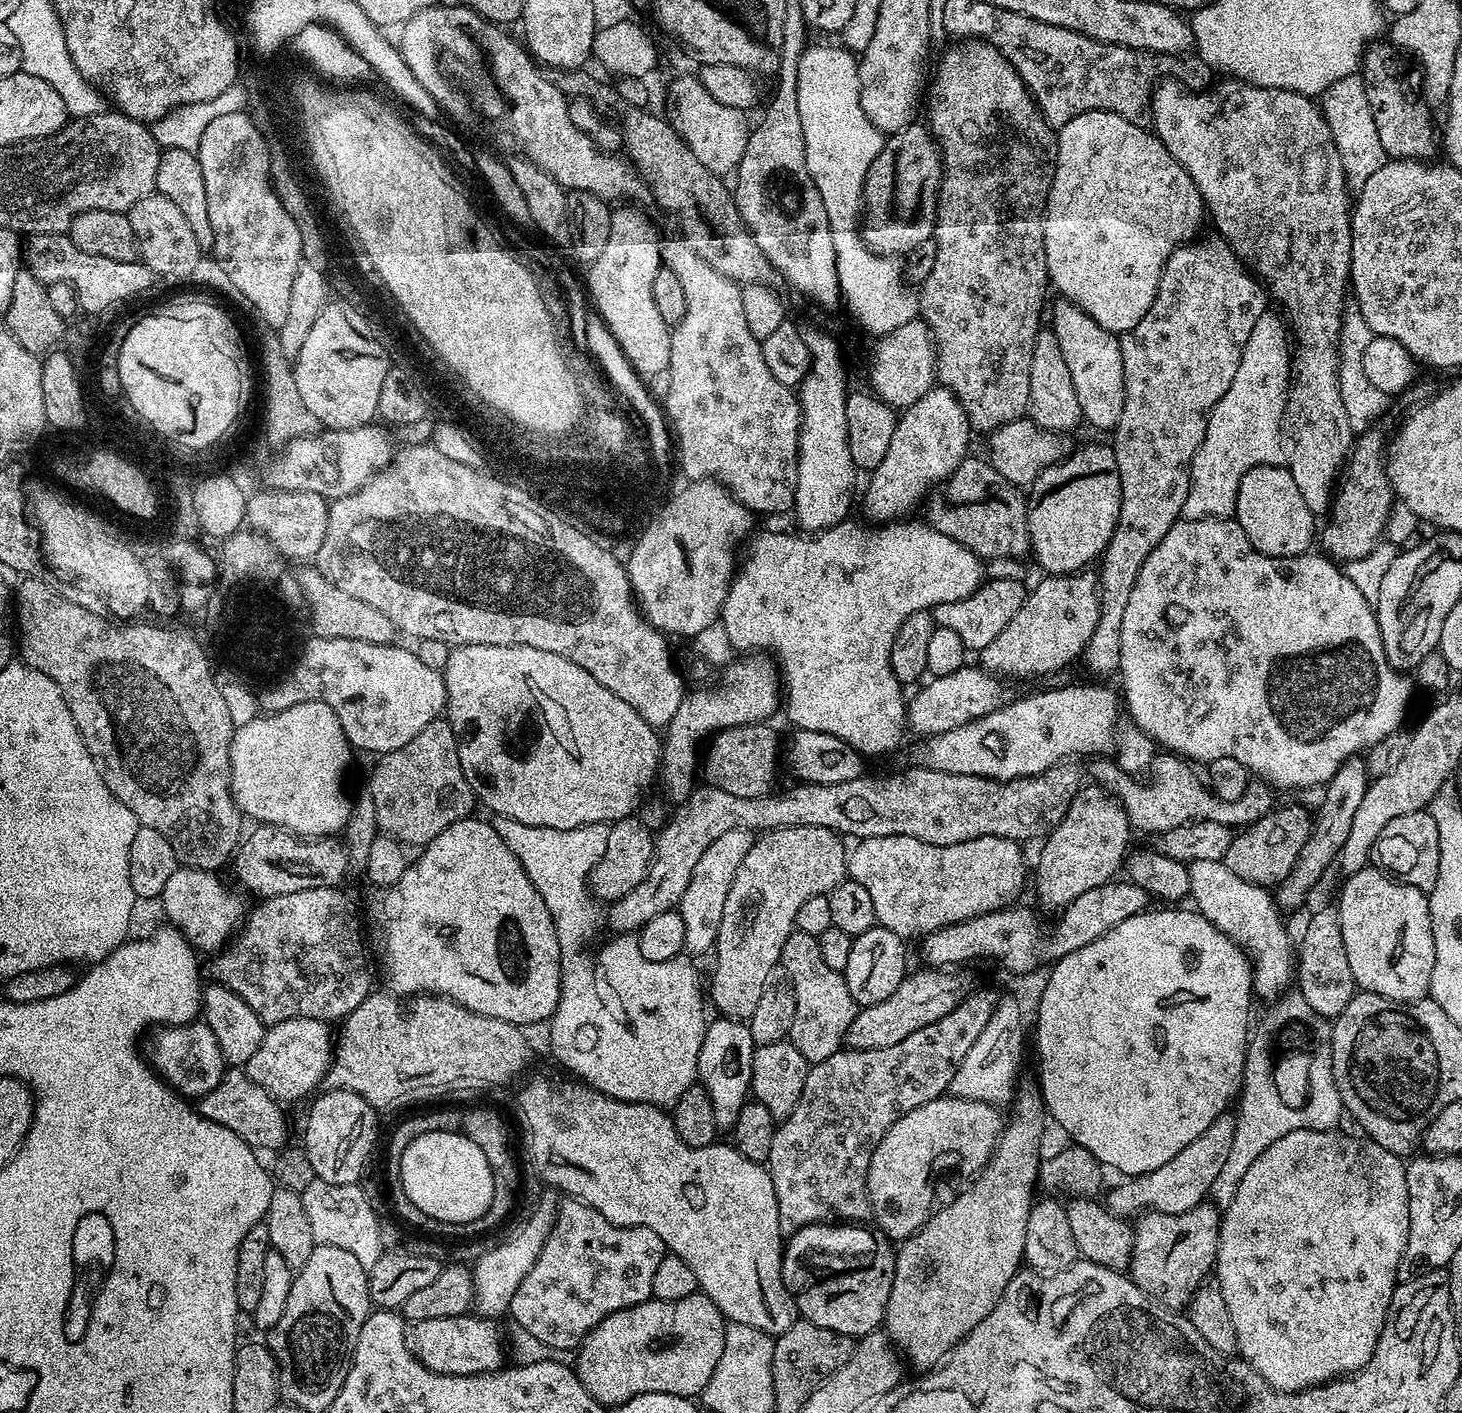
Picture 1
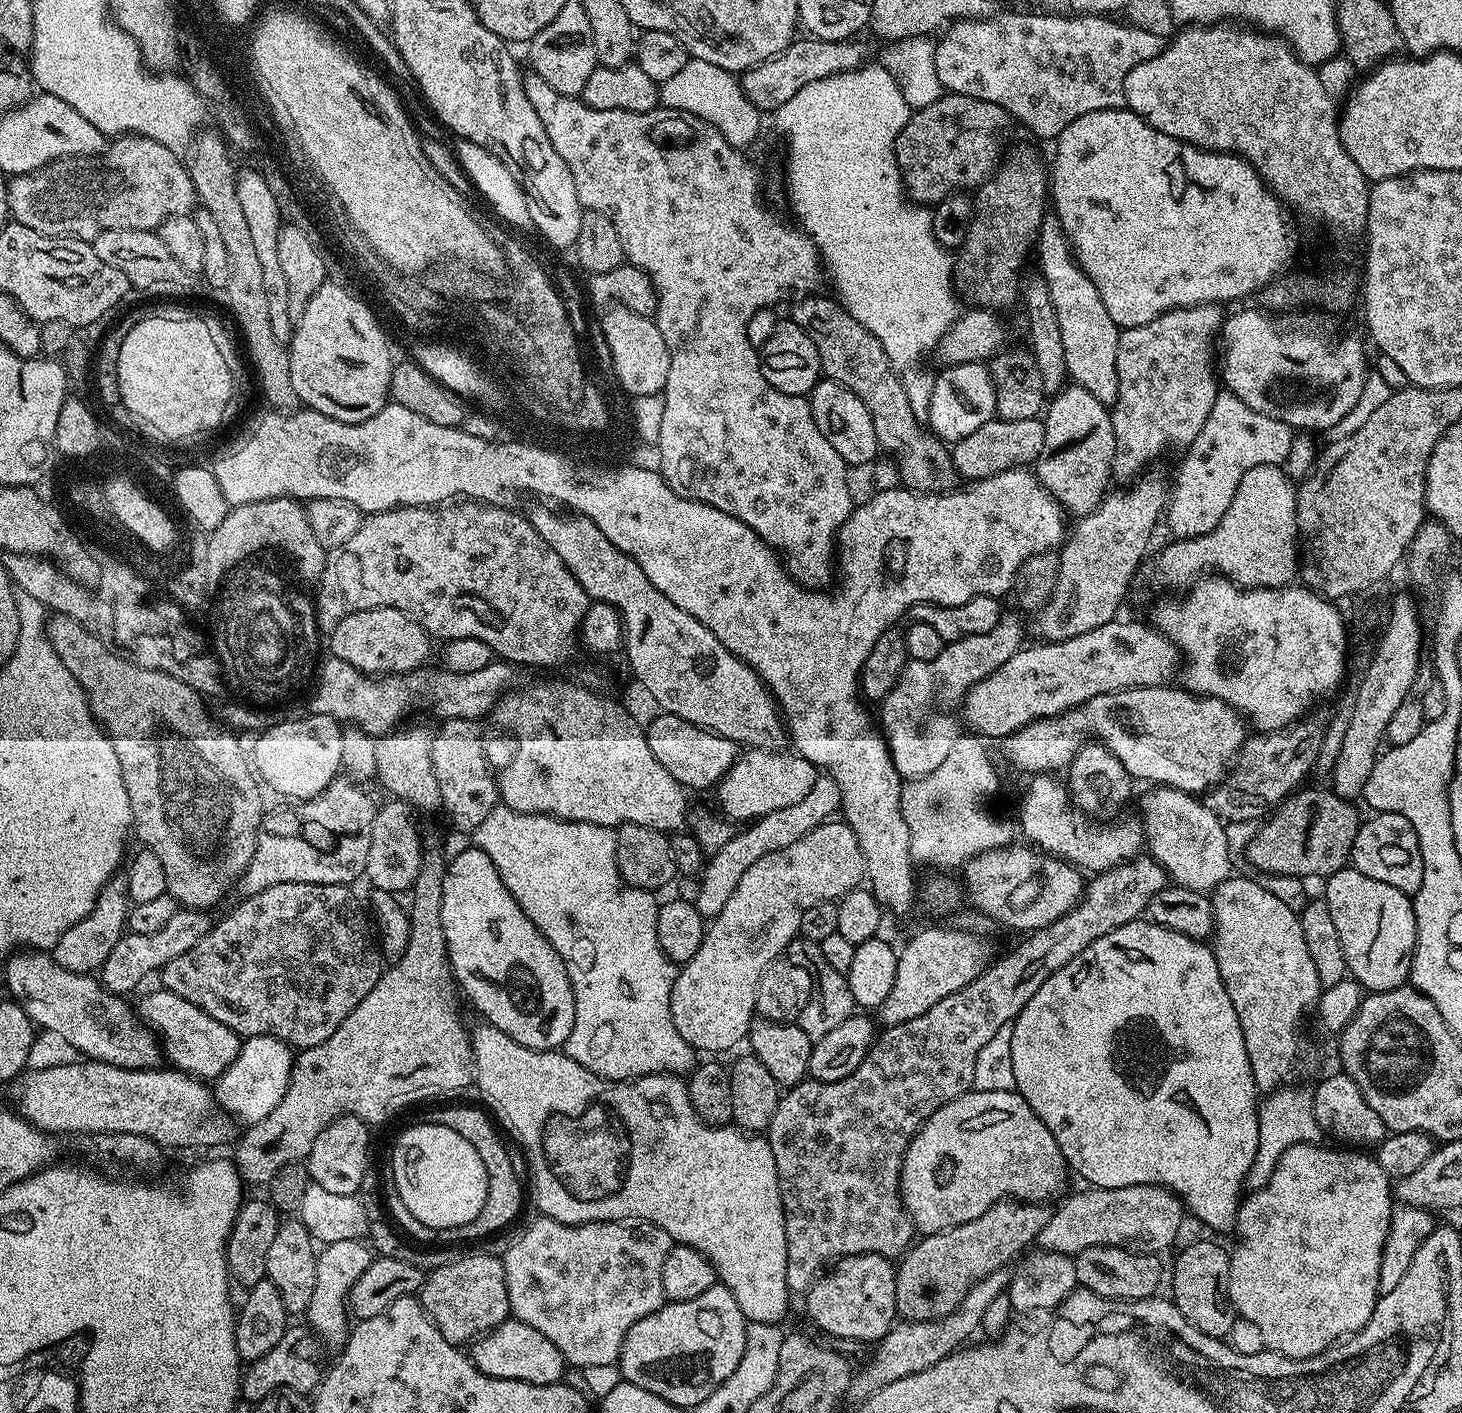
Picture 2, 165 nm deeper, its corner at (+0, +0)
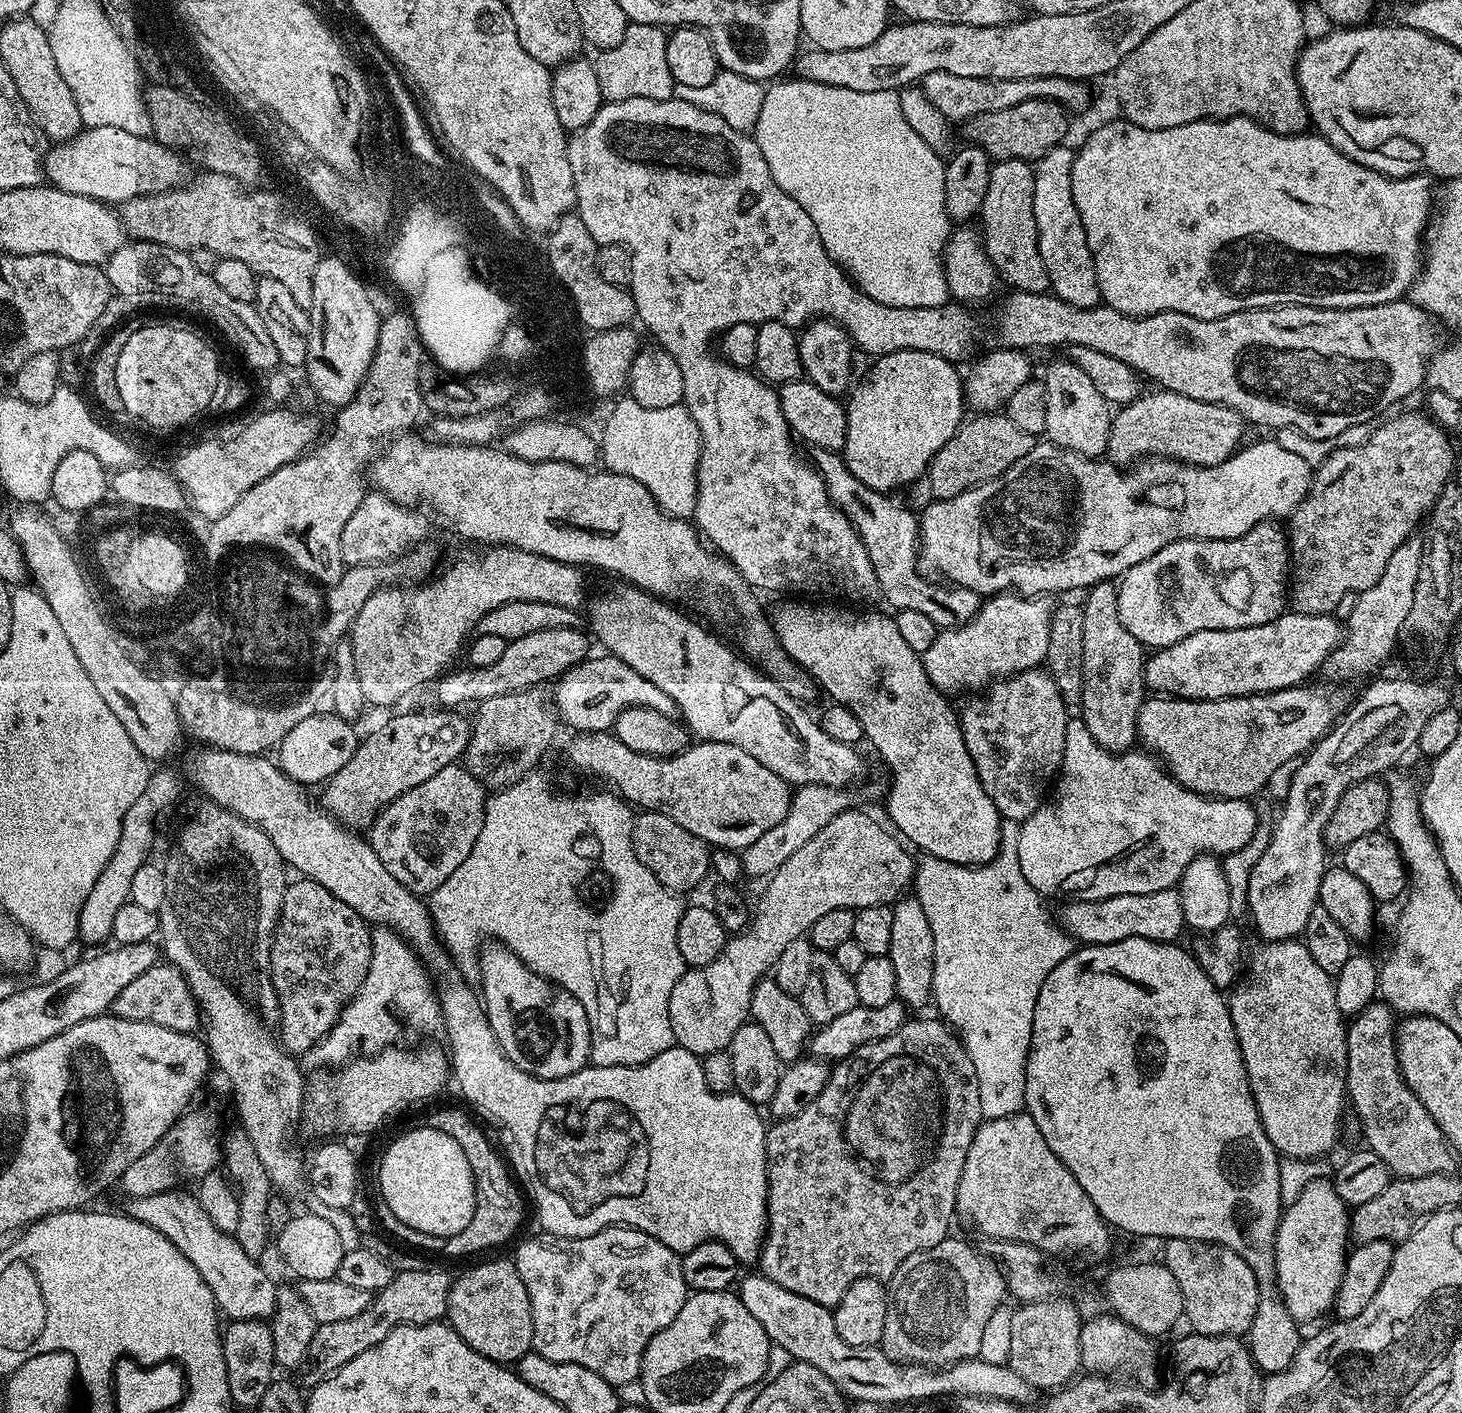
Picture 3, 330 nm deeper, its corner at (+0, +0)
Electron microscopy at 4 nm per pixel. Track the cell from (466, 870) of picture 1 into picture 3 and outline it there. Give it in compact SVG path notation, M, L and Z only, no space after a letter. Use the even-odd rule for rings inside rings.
M489 944L492 945L489 948L487 945L478 956L479 991L490 1030L494 1030L494 1038L510 1062L514 1062L518 1070L543 1080L566 1078L589 1067L592 1035L582 1002L559 984L527 968L524 961L503 944Z

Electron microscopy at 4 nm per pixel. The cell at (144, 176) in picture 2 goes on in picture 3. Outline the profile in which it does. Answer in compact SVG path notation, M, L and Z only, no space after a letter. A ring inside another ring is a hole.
M207 170L201 173L197 180L189 179L183 186L169 188L167 192L152 192L149 196L135 196L125 200L118 208L125 233L137 240L153 240L155 244L181 250L214 250L218 258L246 258L250 270L257 277L269 276L274 278L274 282L282 282L298 306L305 310L311 309L314 270L322 258L322 251L318 233L311 228L309 221L304 218L299 220L300 216L291 207L288 209L272 192L252 192L256 190L245 190L228 176Z

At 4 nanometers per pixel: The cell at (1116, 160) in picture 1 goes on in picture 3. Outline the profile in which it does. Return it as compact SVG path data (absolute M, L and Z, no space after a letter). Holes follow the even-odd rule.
M1230 116L1227 120L1199 120L1198 122L1186 122L1186 126L1170 126L1162 130L1146 130L1142 126L1134 126L1129 120L1119 118L1095 130L1081 148L1074 152L1074 166L1072 167L1072 193L1074 202L1078 206L1078 214L1082 218L1082 226L1086 230L1088 245L1094 258L1094 270L1098 278L1098 290L1100 299L1107 307L1118 310L1127 316L1153 316L1159 312L1177 312L1178 314L1190 314L1194 318L1203 320L1217 320L1226 318L1230 314L1245 312L1251 308L1279 308L1286 304L1301 304L1311 308L1361 308L1362 306L1378 306L1391 300L1401 299L1416 282L1416 277L1422 268L1422 241L1425 231L1430 223L1430 217L1434 212L1434 199L1432 200L1433 181L1427 175L1415 176L1383 176L1373 168L1362 166L1354 162L1346 154L1342 154L1339 148L1334 147L1330 141L1319 134L1293 134L1283 136L1281 132L1275 132L1264 125L1252 120L1248 116Z

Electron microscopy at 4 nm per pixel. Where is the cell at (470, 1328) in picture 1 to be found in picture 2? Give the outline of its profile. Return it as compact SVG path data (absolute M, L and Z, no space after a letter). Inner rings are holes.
M509 1318L503 1320L496 1328L471 1341L470 1359L475 1368L490 1378L499 1380L517 1380L531 1384L559 1384L566 1376L564 1355L546 1338L546 1334L538 1334L534 1326L526 1326L526 1322Z

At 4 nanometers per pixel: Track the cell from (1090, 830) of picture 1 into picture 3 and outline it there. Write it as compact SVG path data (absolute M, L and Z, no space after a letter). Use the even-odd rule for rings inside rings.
M1112 582L1093 584L1087 589L1085 600L1082 600L1084 613L1082 614L1082 694L1078 705L1079 719L1084 721L1086 730L1102 746L1102 750L1119 754L1129 751L1137 743L1136 723L1140 707L1146 699L1146 685L1144 682L1144 662L1146 649L1143 644L1122 626L1118 618L1117 585Z

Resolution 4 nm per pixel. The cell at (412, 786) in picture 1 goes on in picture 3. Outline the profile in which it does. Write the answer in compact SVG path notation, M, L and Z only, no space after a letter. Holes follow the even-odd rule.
M543 687L527 688L524 691L502 694L500 697L486 698L477 703L476 717L471 717L472 737L465 749L462 764L488 790L499 790L514 786L537 767L536 763L548 752L552 739L556 736L558 713L553 701L544 697Z

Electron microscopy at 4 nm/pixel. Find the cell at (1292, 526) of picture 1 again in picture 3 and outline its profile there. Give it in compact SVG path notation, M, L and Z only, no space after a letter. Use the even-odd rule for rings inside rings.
M1265 522L1254 526L1246 534L1233 540L1179 540L1158 554L1150 554L1146 562L1138 562L1138 566L1130 566L1130 570L1119 577L1116 597L1118 598L1118 618L1134 638L1143 644L1145 649L1159 650L1166 646L1174 646L1174 642L1182 642L1182 638L1190 638L1190 634L1198 634L1198 630L1238 630L1250 626L1262 626L1274 618L1283 616L1286 611L1286 597L1290 592L1290 545L1285 529L1276 522Z

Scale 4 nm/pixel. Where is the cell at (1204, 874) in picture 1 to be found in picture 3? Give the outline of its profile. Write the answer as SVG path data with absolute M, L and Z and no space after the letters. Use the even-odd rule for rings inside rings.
M1293 938L1260 942L1256 948L1256 953L1252 956L1252 961L1249 964L1247 961L1246 975L1231 989L1227 1002L1228 1013L1234 1022L1234 1034L1238 1038L1238 1046L1242 1050L1252 1097L1256 1103L1266 1138L1270 1138L1270 1142L1281 1157L1293 1160L1324 1158L1324 1155L1336 1144L1336 1135L1340 1132L1340 1115L1344 1112L1344 1106L1346 1110L1346 1089L1348 1087L1346 1075L1348 1071L1348 1047L1346 1046L1348 1030L1345 1017L1341 1016L1338 1010L1335 979L1330 974L1326 974L1326 970L1322 970L1322 966L1318 966L1318 962L1314 962L1314 958L1310 958L1310 950L1305 946L1303 939Z

